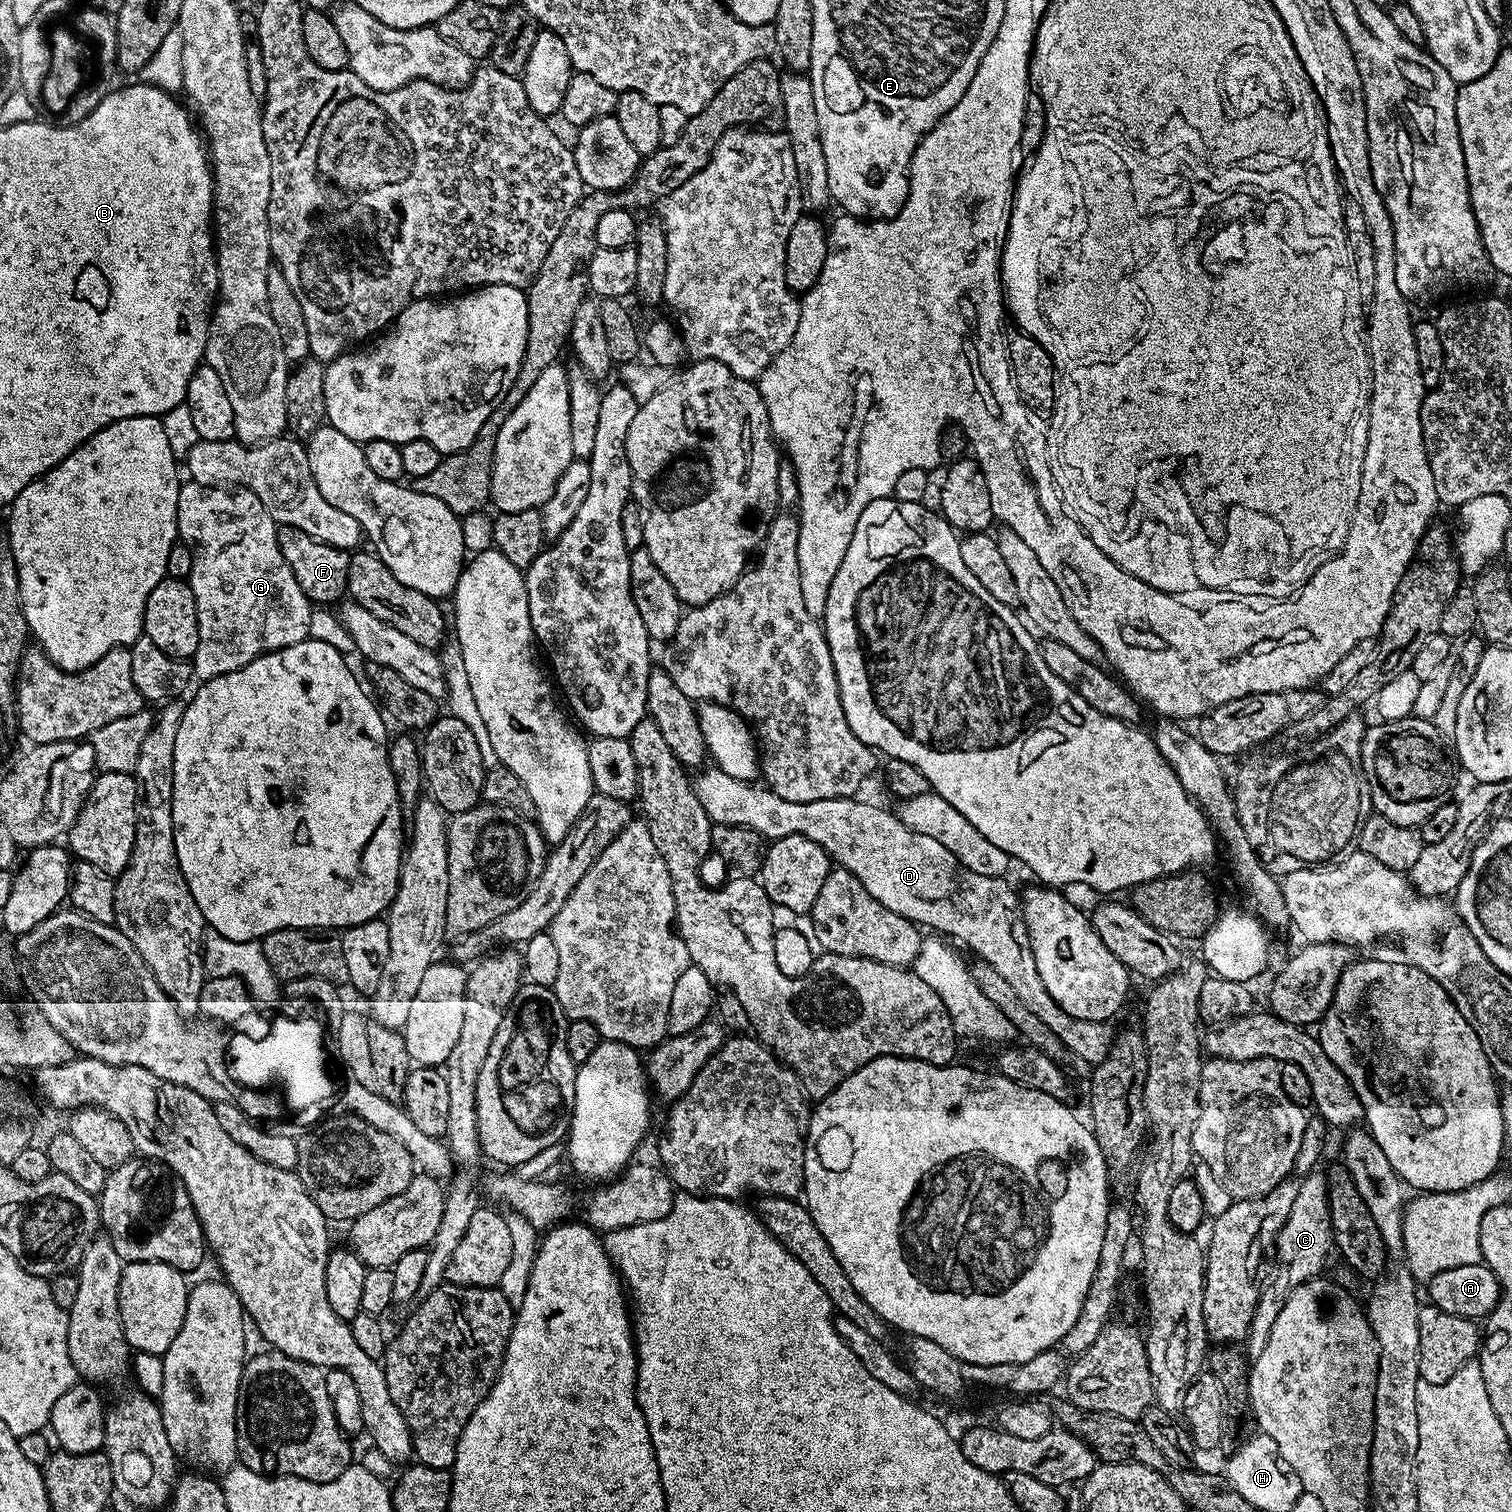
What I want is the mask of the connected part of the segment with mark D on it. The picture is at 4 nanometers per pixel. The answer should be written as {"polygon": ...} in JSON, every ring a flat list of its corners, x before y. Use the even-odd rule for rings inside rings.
{"polygon":[[715,766,705,767,704,770,700,777,695,777,694,787,698,802,713,824,733,824,749,828,769,841,798,834,810,838,810,842,818,842,818,846,822,846,822,850,826,850,839,867,850,870,850,874,854,874,854,878,858,878,858,882,862,882,862,886,866,886,866,890,870,890,870,894,878,898,878,902,882,902,886,910,894,910,894,914,917,926,925,929,928,927,933,933,943,934,953,941,961,940,975,953,975,957,994,966,994,970,998,970,998,974,1006,978,1006,983,1014,990,1014,994,1018,994,1018,998,1026,1002,1030,1014,1038,1014,1038,1018,1046,1022,1046,1026,1060,1039,1067,1051,1069,1048,1078,1059,1085,1060,1088,1066,1099,1064,1107,1056,1114,1039,1114,1032,1108,1029,1109,1025,1098,1020,1079,1020,1066,1014,1066,1010,1062,1010,1062,1006,1058,1006,1058,1002,1050,998,1050,990,1042,986,1042,978,1038,978,1038,966,1034,966,1032,939,1028,936,1028,927,1024,925,1021,897,1007,884,1004,876,974,874,974,870,960,864,958,858,954,858,954,854,946,850,946,846,942,846,942,842,930,838,930,834,918,834,910,830,900,821,895,811,887,812,876,804,863,804,860,798,786,802,786,798,778,798,778,794,774,794,767,786,755,788,755,783,730,778,730,774]]}

